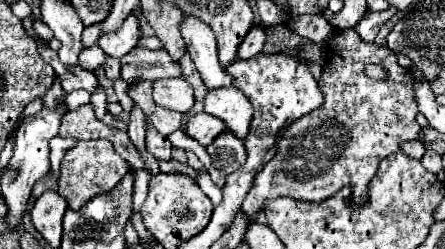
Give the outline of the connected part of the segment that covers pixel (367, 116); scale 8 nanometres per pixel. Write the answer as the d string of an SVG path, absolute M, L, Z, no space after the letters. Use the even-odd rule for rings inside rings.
M353 28L335 30L335 38L327 50L331 60L331 72L323 72L319 78L319 90L323 92L325 102L309 112L307 116L301 116L297 122L293 122L279 138L277 142L277 154L271 162L265 164L265 168L255 176L253 188L249 190L245 202L243 202L243 214L247 216L249 224L257 218L261 210L265 210L267 200L289 196L299 202L323 202L331 198L335 192L339 192L343 186L353 186L353 198L357 204L365 202L367 184L375 176L379 162L397 152L401 142L417 140L419 124L415 120L417 116L417 100L413 92L413 74L397 64L397 56L387 50L387 46L379 46L375 42L365 42ZM367 64L381 64L387 68L389 78L387 80L371 80L363 74L363 68Z

